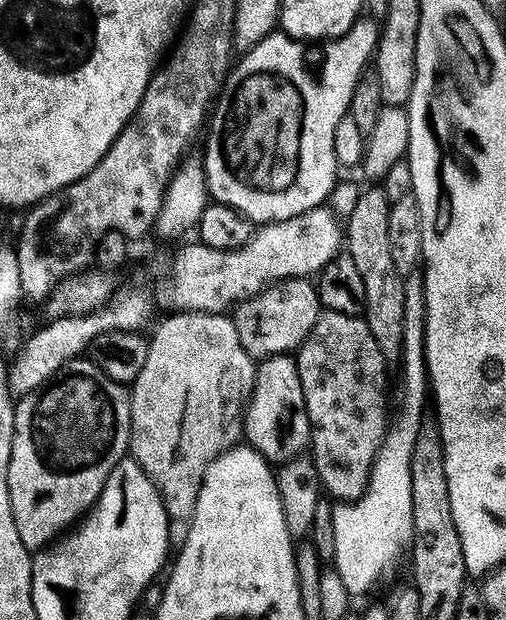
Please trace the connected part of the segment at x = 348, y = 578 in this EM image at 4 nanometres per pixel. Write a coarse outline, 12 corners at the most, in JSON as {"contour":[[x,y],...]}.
{"contour":[[404,279],[402,388],[368,485],[334,510],[333,570],[370,591],[411,542],[428,405],[426,288]]}

